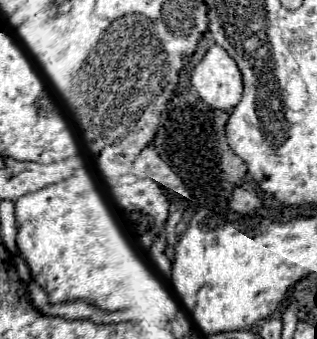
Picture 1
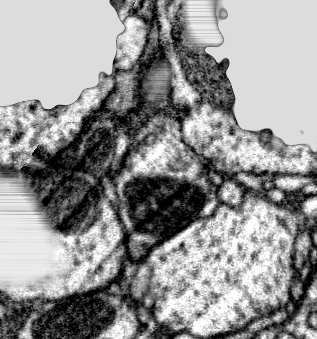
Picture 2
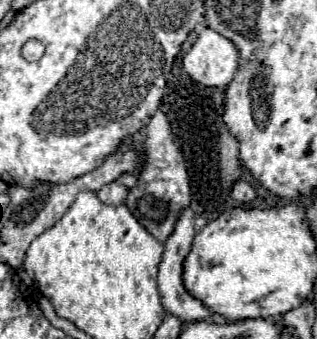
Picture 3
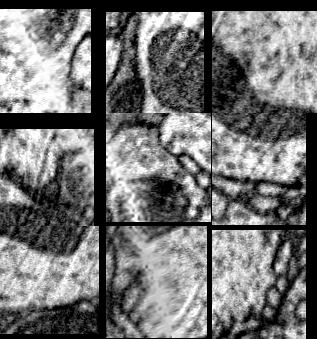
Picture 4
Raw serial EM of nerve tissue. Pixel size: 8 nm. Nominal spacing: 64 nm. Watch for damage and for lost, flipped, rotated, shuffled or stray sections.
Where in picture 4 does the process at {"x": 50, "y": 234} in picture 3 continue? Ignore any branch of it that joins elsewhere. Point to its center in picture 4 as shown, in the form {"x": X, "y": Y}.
{"x": 195, "y": 283}

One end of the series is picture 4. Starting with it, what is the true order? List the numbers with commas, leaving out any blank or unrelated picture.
4, 2, 1, 3

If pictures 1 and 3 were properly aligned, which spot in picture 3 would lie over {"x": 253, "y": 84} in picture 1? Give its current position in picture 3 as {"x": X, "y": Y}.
{"x": 244, "y": 64}

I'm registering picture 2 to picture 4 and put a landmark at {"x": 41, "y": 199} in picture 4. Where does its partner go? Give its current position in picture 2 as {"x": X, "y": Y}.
{"x": 57, "y": 156}

